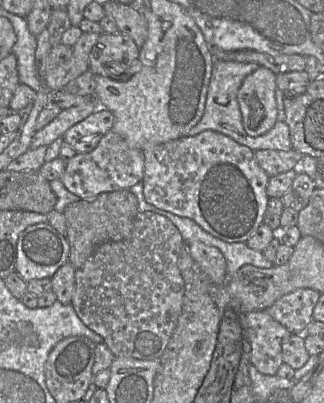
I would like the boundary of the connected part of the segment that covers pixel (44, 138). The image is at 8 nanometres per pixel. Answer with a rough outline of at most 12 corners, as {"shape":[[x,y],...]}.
{"shape":[[95,98],[61,110],[33,135],[30,149],[48,146],[100,107]]}

